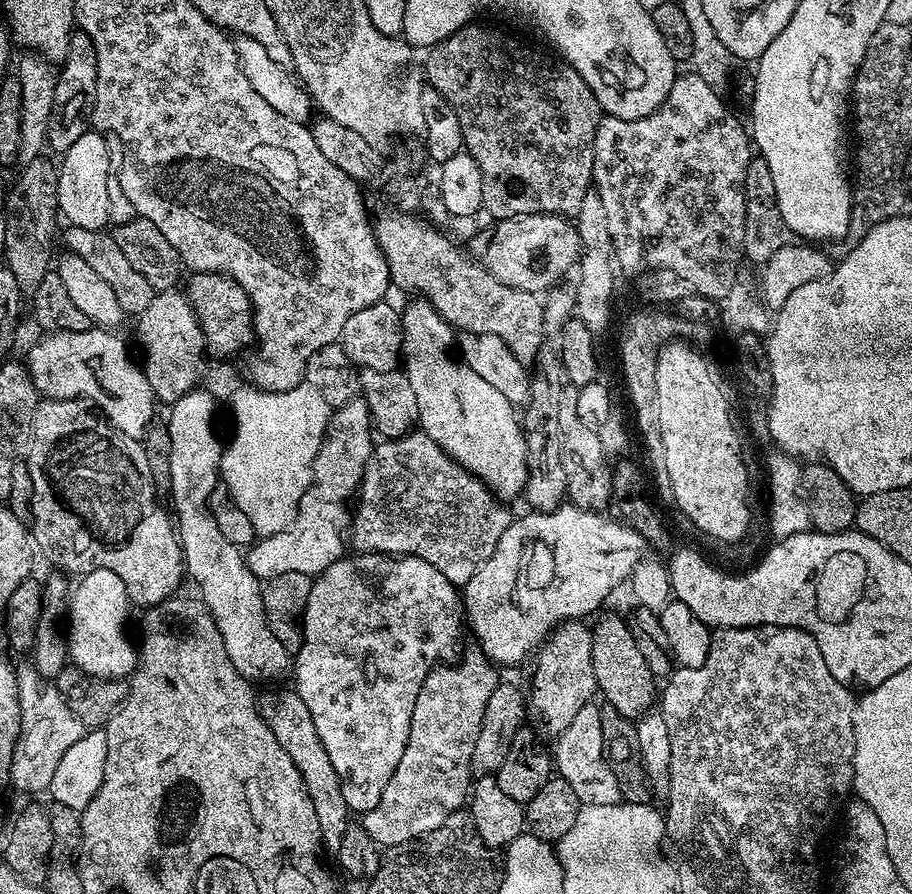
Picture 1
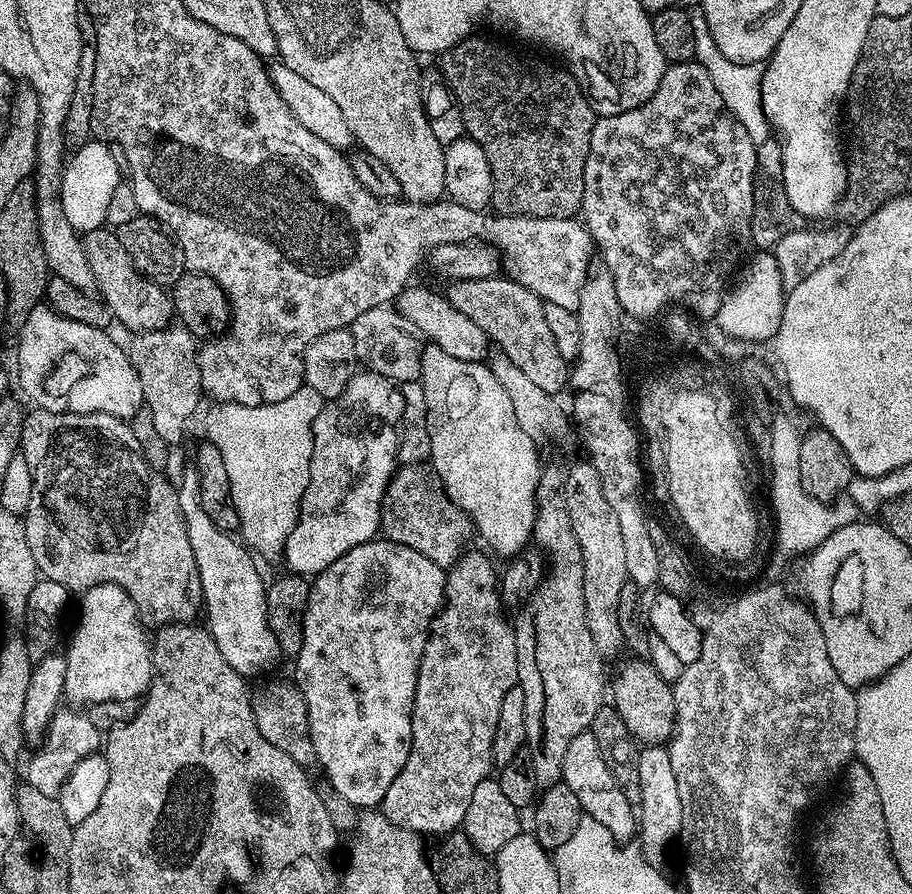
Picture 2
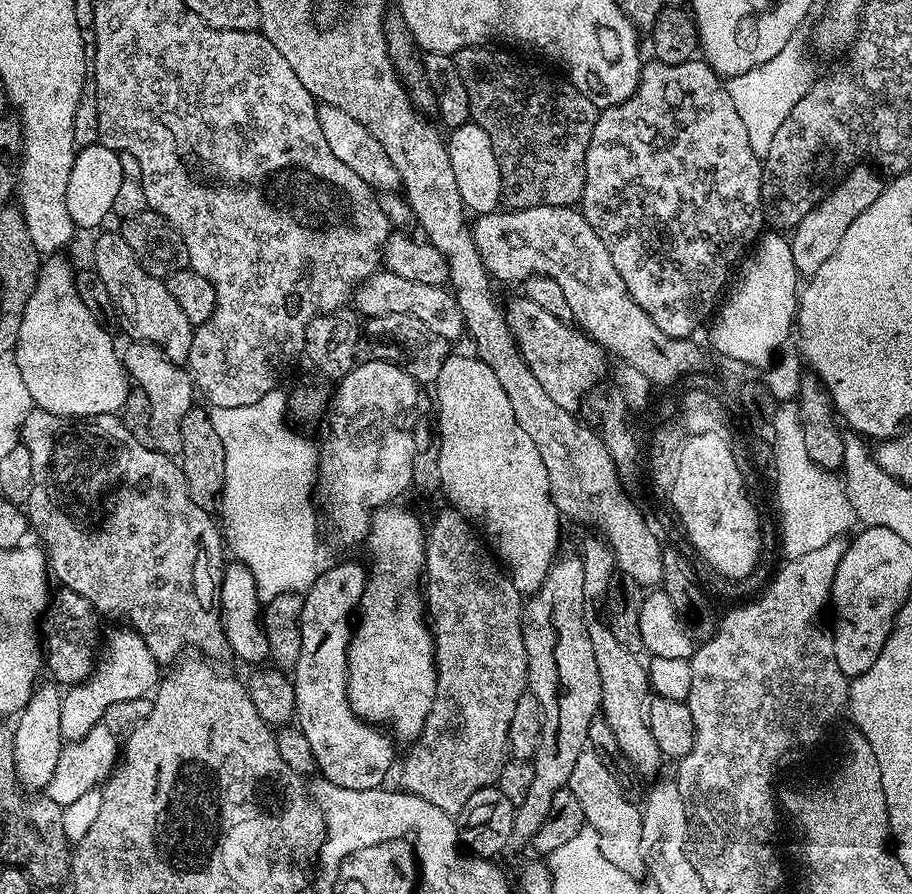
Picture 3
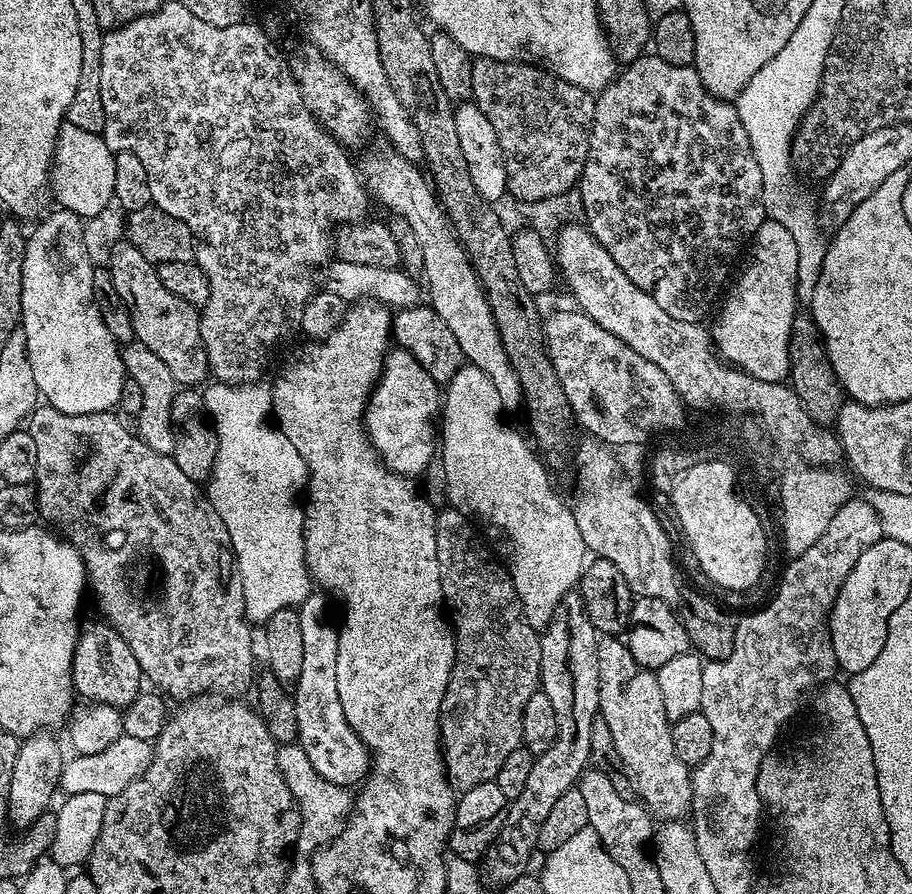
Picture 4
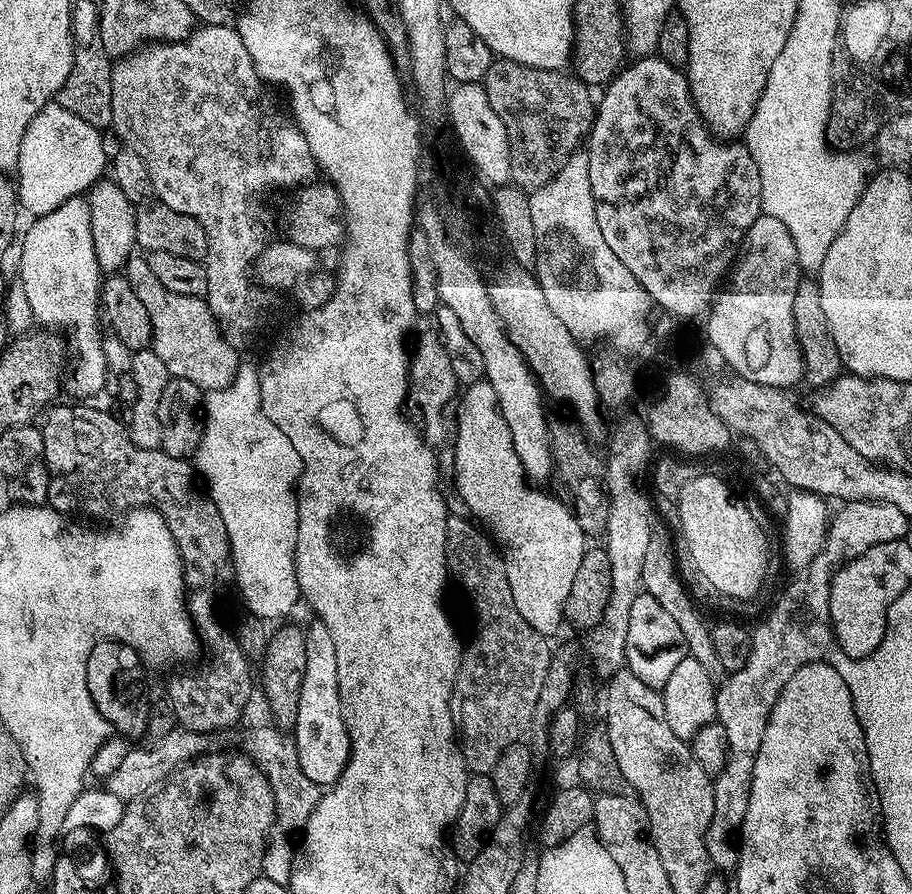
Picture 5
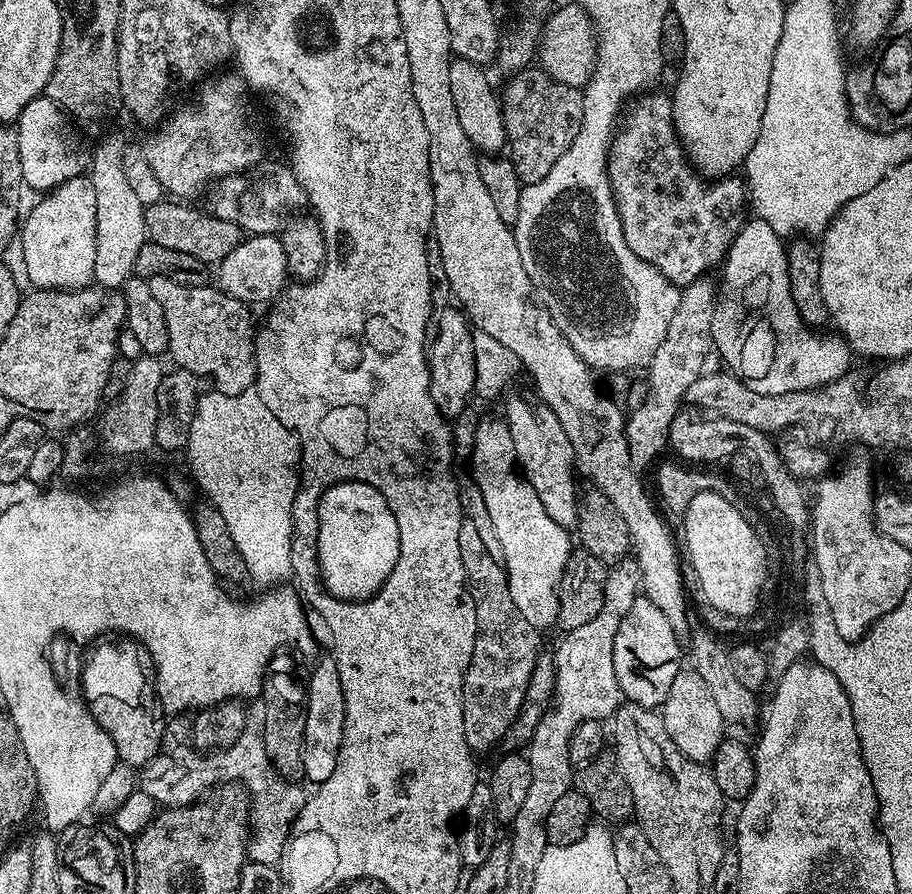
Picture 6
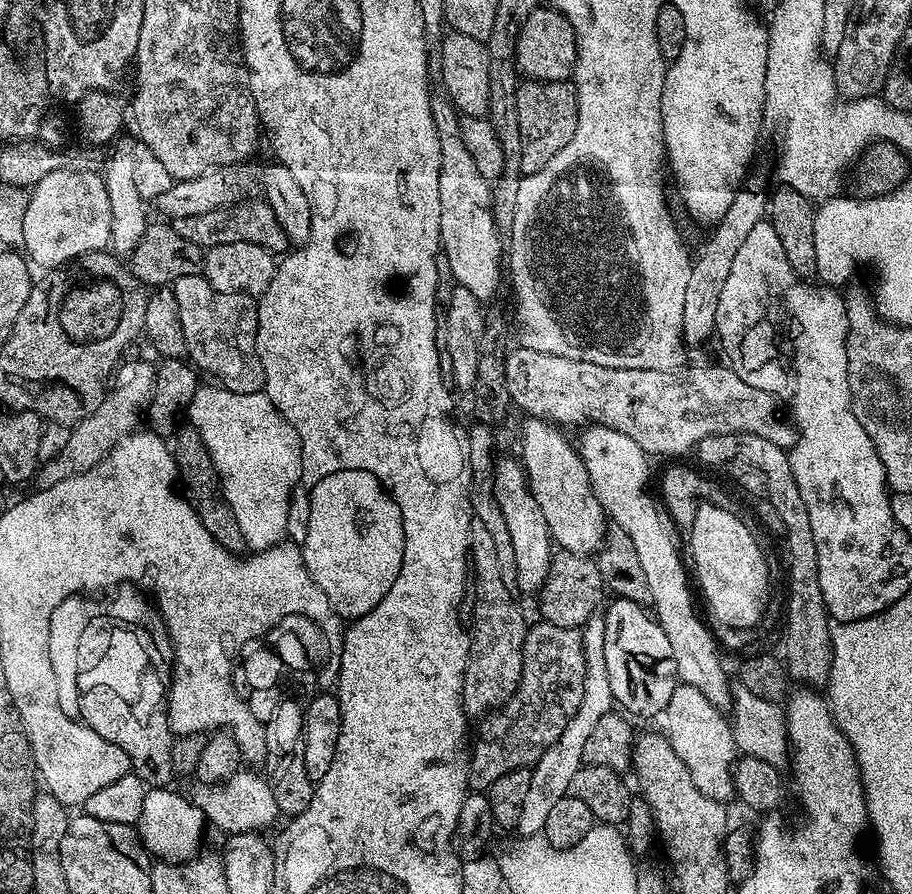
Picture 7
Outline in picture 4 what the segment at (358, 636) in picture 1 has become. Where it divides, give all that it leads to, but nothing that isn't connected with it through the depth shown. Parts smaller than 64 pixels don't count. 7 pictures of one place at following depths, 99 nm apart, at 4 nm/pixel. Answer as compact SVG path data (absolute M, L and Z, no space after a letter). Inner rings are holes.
M313 590L306 602L302 602L298 609L302 622L302 674L294 685L294 699L297 710L297 741L302 750L306 750L306 758L310 758L310 766L326 778L326 782L334 782L338 786L349 790L363 785L370 767L368 748L354 734L350 722L346 722L346 714L342 714L342 702L338 702L338 681L334 679L334 665L338 663L338 631L337 621L332 621L328 613L329 597L323 591Z

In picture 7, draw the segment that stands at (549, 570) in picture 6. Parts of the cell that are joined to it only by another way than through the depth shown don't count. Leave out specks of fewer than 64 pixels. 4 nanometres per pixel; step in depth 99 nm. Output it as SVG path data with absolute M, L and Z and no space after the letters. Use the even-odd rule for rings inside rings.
M497 459L496 468L492 471L492 489L494 498L506 518L506 530L510 530L510 546L514 546L516 563L516 588L519 591L539 593L540 587L548 577L548 567L552 561L554 541L546 526L546 518L538 507L534 494L528 488L528 475L519 459Z

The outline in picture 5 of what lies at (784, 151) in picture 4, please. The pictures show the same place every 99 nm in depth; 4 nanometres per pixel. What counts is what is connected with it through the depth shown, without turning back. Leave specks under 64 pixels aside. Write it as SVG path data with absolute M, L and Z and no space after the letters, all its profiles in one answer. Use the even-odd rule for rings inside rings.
M780 74L766 82L742 140L748 145L754 162L758 162L763 215L778 218L778 222L790 230L790 238L794 238L794 248L798 250L801 273L816 274L822 262L826 262L826 253L834 238L838 238L842 226L846 226L850 210L858 206L864 193L870 179L868 160L856 153L859 151L836 151L830 147L828 115L832 109L832 84L802 90L778 88L778 76Z

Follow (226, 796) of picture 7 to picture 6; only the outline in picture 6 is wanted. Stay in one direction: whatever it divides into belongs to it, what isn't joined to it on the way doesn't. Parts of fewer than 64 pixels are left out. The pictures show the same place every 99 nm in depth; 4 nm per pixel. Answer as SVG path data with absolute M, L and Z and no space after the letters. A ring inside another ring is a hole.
M245 730L243 734L238 738L238 742L234 742L229 748L223 750L217 750L211 754L196 754L200 756L167 756L167 754L161 754L153 758L149 764L145 764L143 768L139 769L138 772L138 788L139 791L150 794L150 798L156 801L157 805L167 806L170 808L181 808L186 804L195 804L197 800L207 797L209 793L213 791L217 786L230 785L233 782L243 786L247 793L250 801L250 835L248 838L248 860L253 864L271 864L273 866L279 865L282 854L284 853L284 847L288 841L288 836L292 833L292 823L298 818L298 814L304 808L304 801L306 799L306 792L296 785L289 777L281 776L277 772L276 767L270 762L270 754L266 754L266 746L264 745L264 737L259 731L252 732L253 730Z

